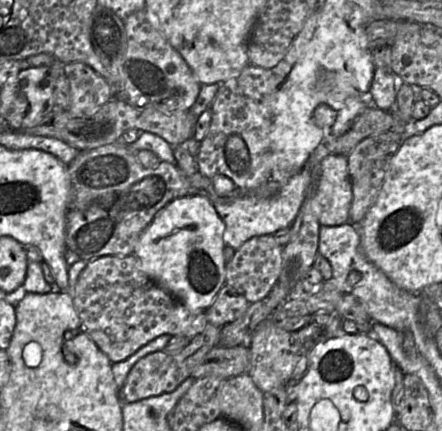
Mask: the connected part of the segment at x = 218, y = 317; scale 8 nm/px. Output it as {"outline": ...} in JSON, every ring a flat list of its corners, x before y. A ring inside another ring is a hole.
{"outline":[[222,286,212,304,206,309,207,323,223,327,240,318,249,306,249,302,232,287]]}

